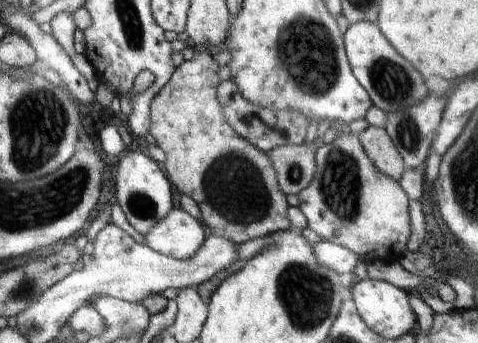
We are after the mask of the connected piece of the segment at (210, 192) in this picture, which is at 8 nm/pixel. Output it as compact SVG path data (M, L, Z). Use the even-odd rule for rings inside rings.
M196 48L194 52L195 57L178 66L170 82L151 103L152 127L149 133L157 146L165 152L165 162L162 166L168 181L175 185L182 195L191 197L199 205L208 234L222 236L241 244L277 232L292 231L285 192L278 183L278 171L273 161L249 140L242 139L225 119L221 103L218 97L215 97L215 89L218 89L219 85L219 67L206 49Z

